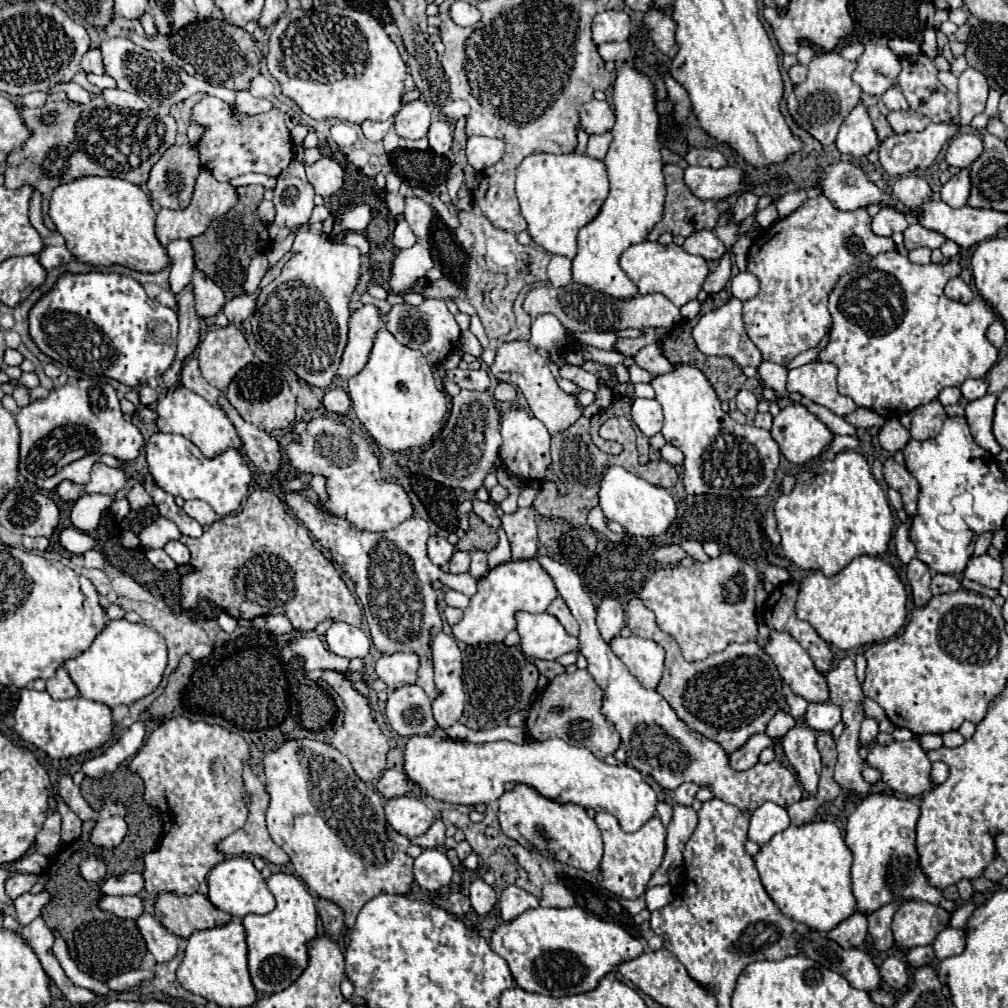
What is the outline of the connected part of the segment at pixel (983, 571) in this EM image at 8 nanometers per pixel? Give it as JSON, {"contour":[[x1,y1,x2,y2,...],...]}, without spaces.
{"contour":[[988,554,972,556,964,570,964,578,984,584,988,588,998,588,1002,584,1002,564]]}

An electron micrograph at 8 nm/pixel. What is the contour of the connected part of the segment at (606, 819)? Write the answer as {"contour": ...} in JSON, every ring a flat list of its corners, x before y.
{"contour":[[598,812,594,820,604,840,604,858,600,864,600,872,604,876,602,886,622,898,642,896,648,886,648,880,652,878,652,874,656,872,656,868,662,864,662,858,664,858,664,840,666,840,664,824,660,822,658,816,654,816,640,830,628,834,620,828,618,820,608,812]]}

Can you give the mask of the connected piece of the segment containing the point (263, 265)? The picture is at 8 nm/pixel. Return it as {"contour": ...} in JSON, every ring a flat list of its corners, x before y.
{"contour":[[256,254,252,260,250,260,250,266,248,266,248,276,246,276,246,284,244,284,244,292,250,294,258,288,262,276,266,274,268,270,268,260,264,254]]}

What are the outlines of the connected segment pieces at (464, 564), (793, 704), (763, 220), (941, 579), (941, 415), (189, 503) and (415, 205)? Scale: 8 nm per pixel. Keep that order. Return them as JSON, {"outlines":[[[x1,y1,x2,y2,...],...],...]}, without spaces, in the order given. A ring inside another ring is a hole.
{"outlines":[[[456,550,456,554,448,562,448,572,460,574,460,572,468,572,468,568,470,568,470,552]],[[783,683,782,685,782,695,785,697,786,701,790,704,790,713,795,719,799,719,804,715,808,702,792,693,790,687]],[[770,204,770,206,766,206,764,210,758,210,758,212,756,212,756,222,760,224,760,228,772,226,776,220,778,220,778,212,776,212,774,204]],[[934,574,932,586,930,586,932,594,950,594,950,592,956,592,958,588,960,588,960,582,948,574]],[[934,400,926,406,920,406,916,410,912,410,912,418,910,418,910,436,914,440,926,440,936,436,936,432,940,430,942,422,946,420,946,412,944,406,940,404,940,400]],[[186,500,182,508,184,508,184,512,186,512,190,518,194,518,196,522,200,522,202,526,210,526,210,524,216,520,216,514,214,514,214,510,210,508,210,504,206,504,206,502,202,502,202,500]],[[406,196,404,218,406,218,410,230,414,232,414,236,418,240,426,240,428,238,428,228,430,228,430,222,434,218,434,212,432,212,432,208,426,202,422,202,416,196]]]}

